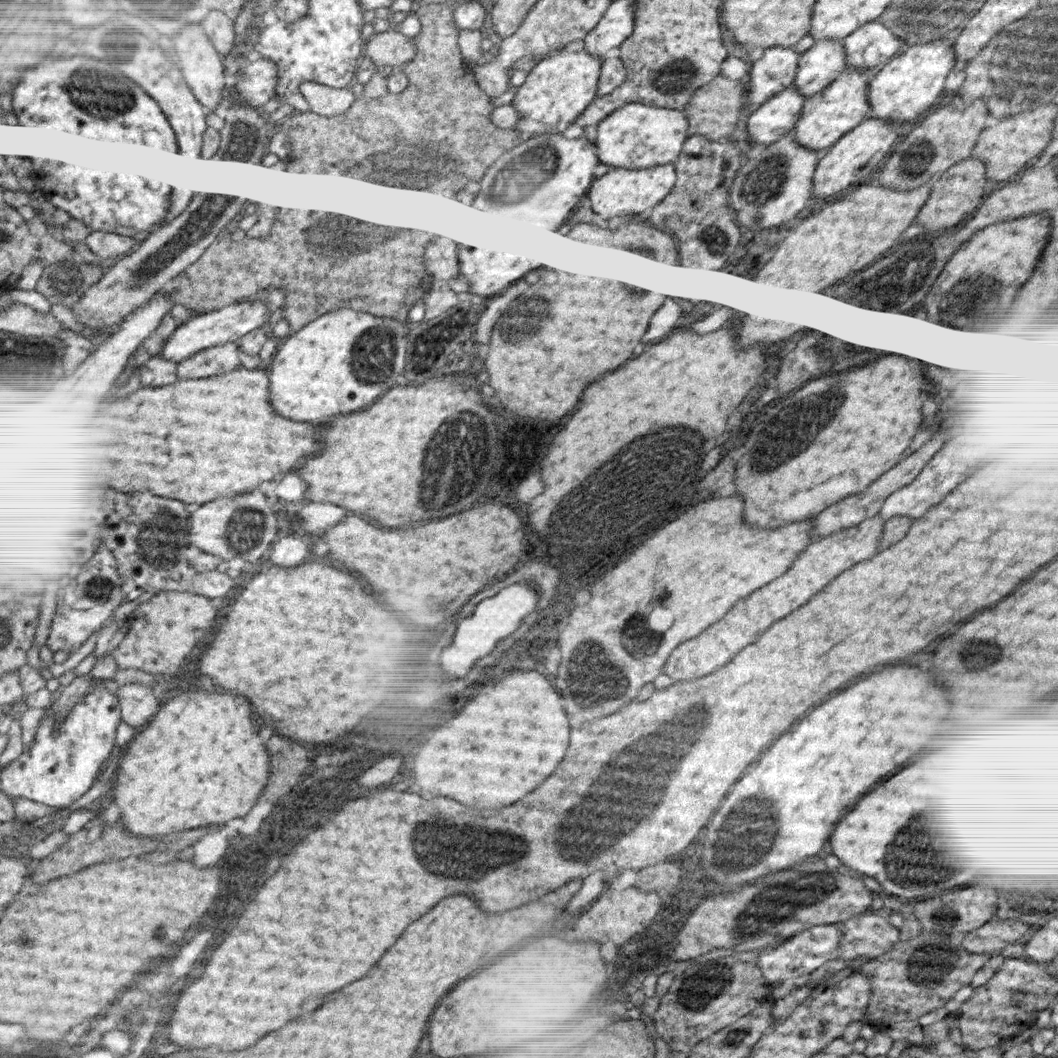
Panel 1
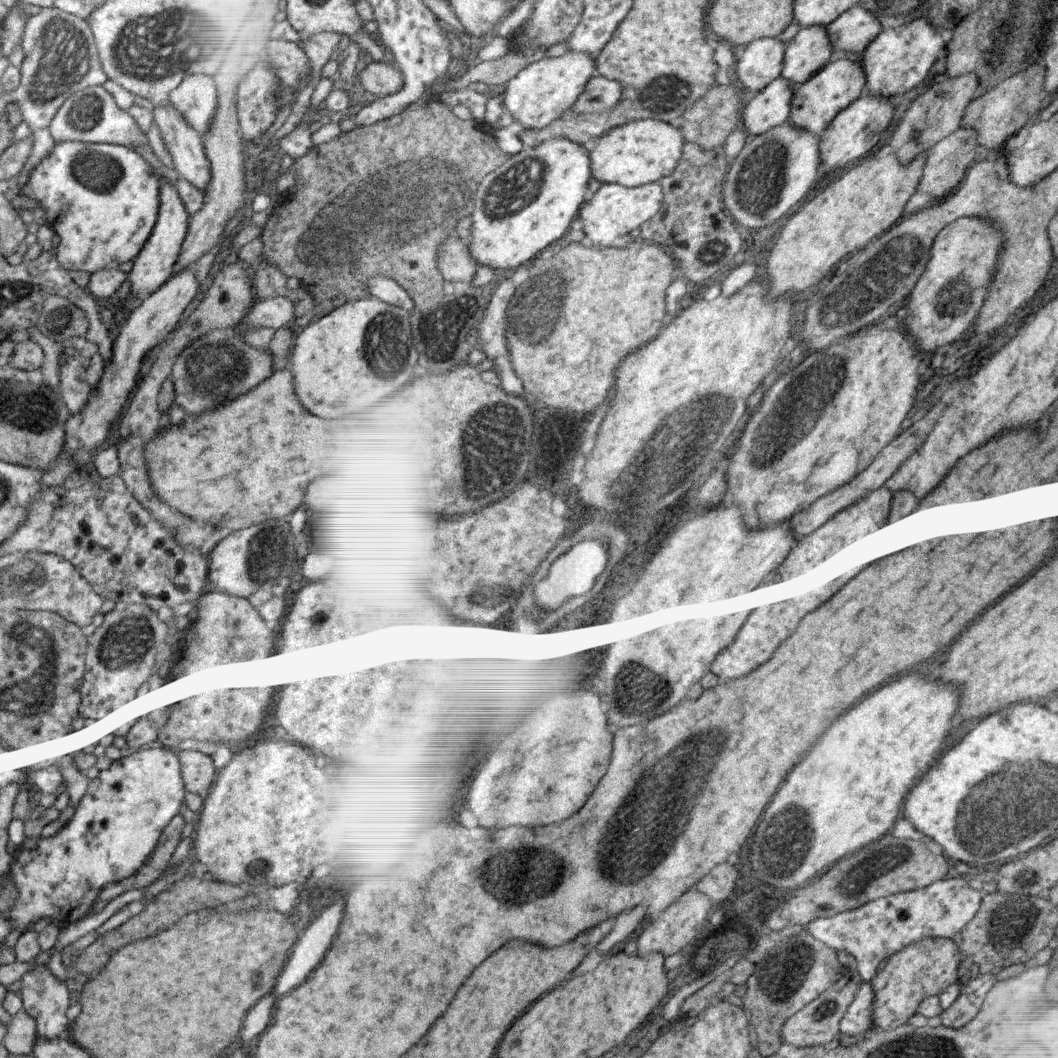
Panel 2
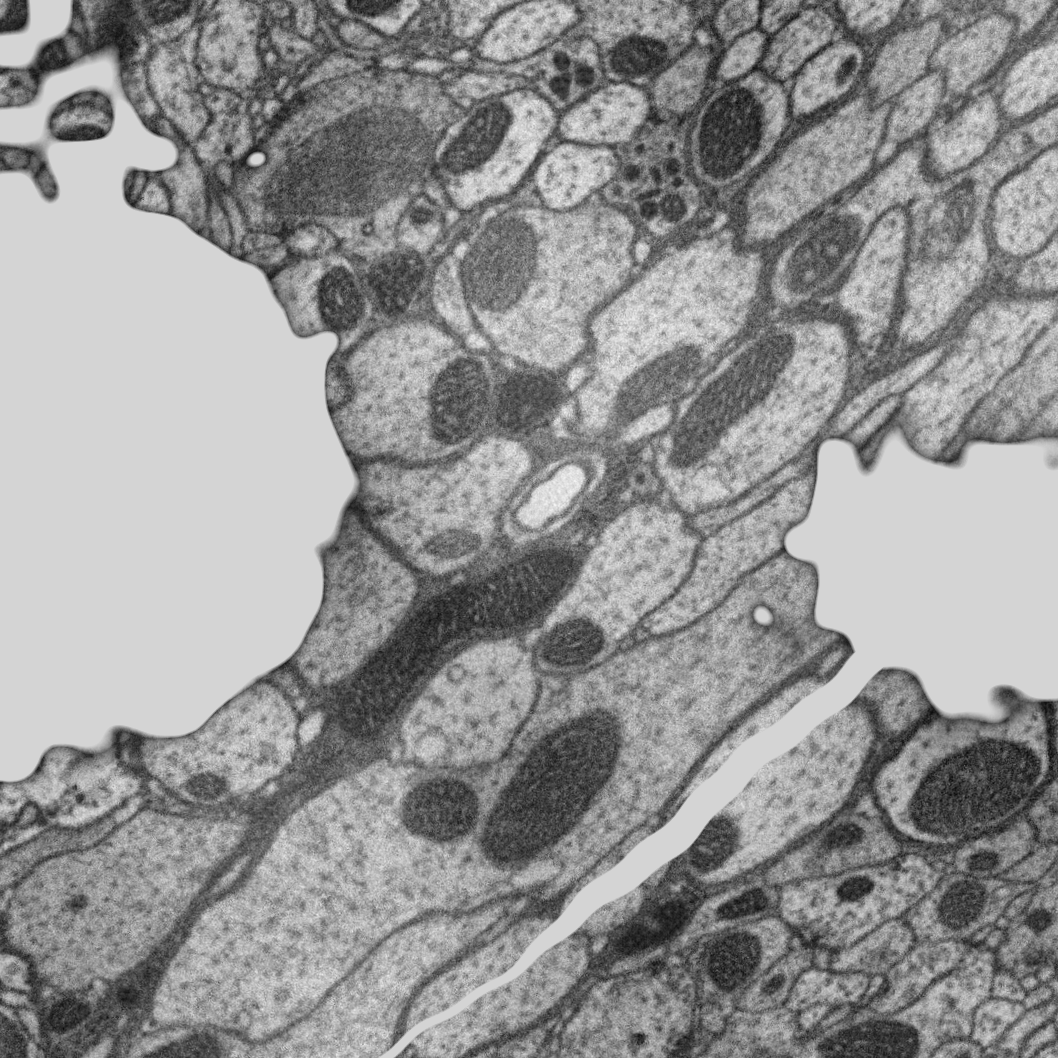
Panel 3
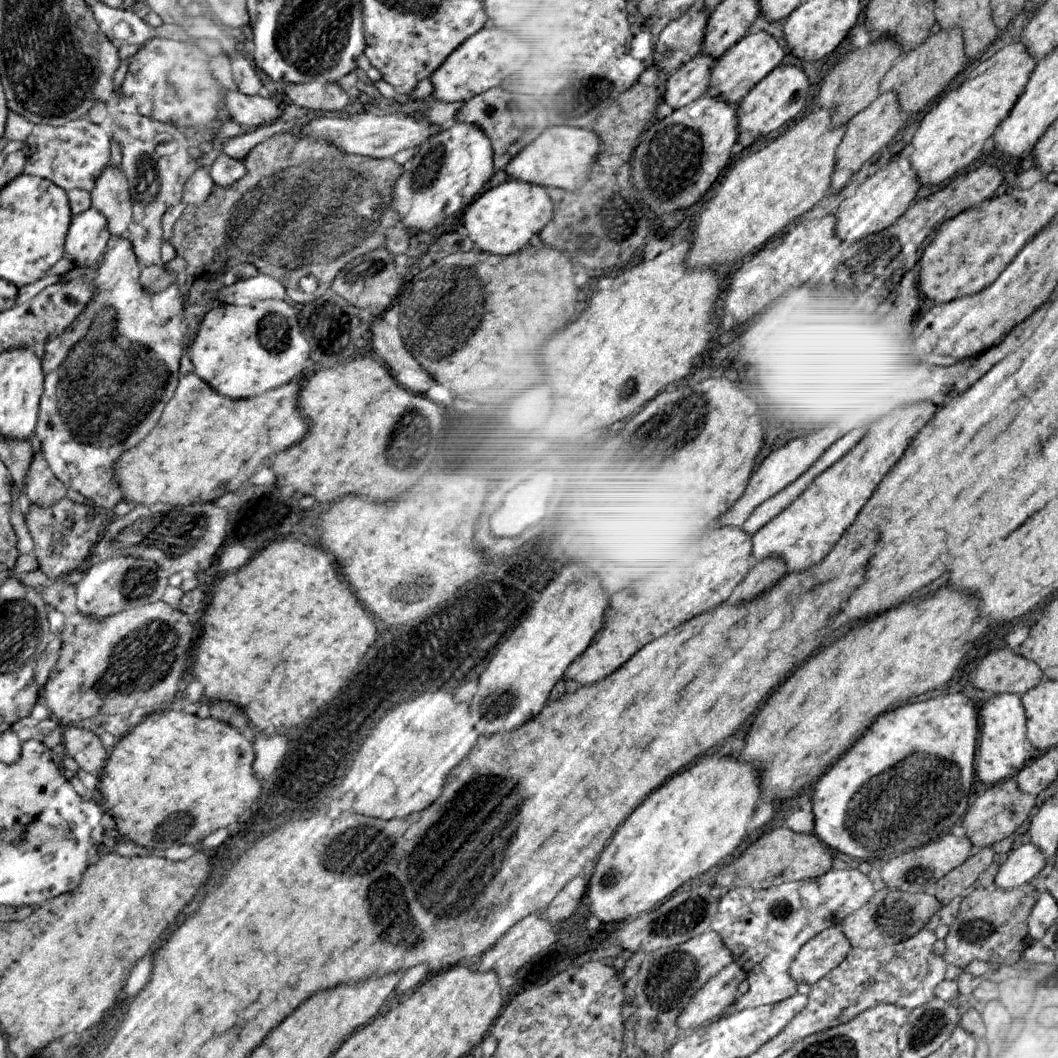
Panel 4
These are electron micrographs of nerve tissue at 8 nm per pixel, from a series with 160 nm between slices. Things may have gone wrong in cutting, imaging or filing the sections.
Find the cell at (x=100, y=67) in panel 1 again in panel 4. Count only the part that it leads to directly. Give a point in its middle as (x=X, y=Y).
(x=23, y=233)

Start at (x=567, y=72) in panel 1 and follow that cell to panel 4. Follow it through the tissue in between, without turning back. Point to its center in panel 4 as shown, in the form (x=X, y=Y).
(x=482, y=62)

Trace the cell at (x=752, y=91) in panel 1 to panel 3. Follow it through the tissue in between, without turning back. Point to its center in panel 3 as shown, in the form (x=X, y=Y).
(x=739, y=13)

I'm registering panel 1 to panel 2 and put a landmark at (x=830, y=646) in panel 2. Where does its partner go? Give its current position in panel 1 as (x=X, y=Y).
(x=789, y=662)

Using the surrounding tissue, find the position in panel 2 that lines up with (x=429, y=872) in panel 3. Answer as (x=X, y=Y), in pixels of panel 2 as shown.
(x=499, y=932)

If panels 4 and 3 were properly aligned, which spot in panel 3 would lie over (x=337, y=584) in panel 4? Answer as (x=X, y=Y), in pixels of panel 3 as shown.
(x=397, y=535)

